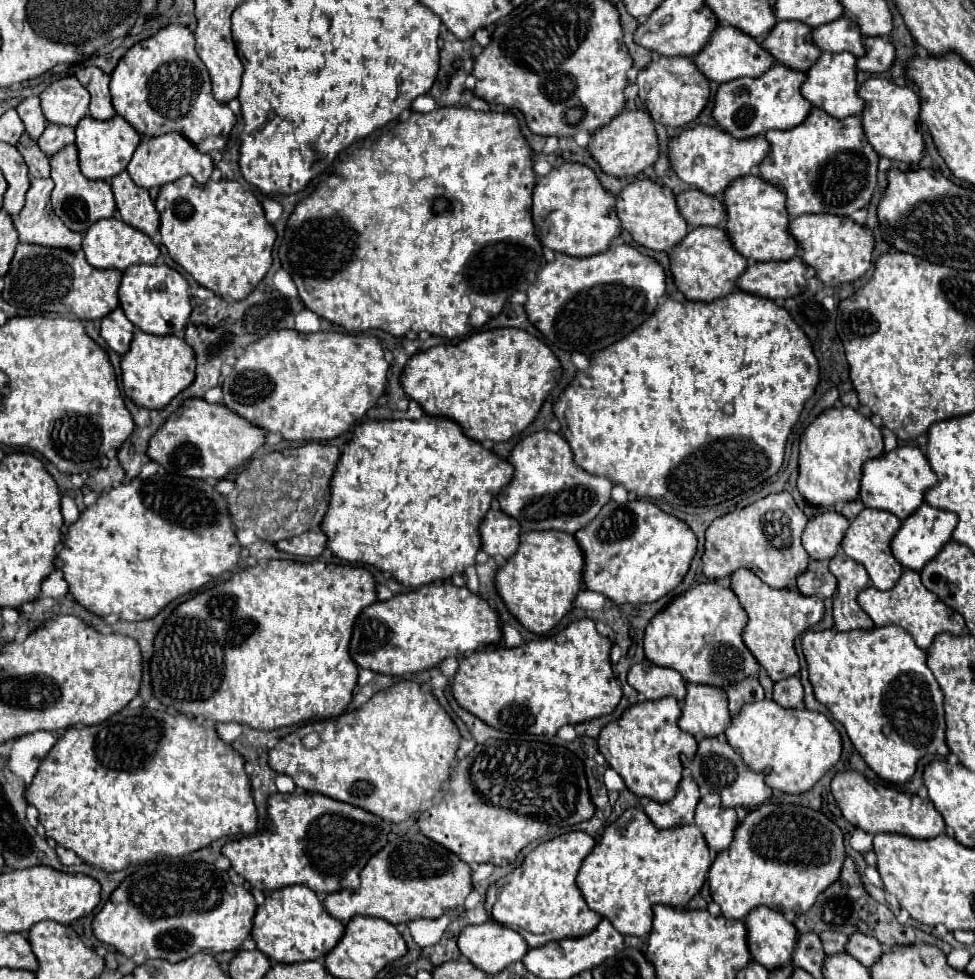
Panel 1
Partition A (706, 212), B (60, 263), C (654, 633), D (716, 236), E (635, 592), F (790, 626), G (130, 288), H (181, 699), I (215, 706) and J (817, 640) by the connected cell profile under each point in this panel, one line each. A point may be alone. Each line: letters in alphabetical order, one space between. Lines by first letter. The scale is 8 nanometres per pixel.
A
B
C
D
E
F
G
H I
J

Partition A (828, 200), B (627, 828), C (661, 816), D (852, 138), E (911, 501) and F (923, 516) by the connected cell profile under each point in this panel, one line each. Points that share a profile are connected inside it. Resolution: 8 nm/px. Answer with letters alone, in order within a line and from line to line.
A D
B
C
E
F

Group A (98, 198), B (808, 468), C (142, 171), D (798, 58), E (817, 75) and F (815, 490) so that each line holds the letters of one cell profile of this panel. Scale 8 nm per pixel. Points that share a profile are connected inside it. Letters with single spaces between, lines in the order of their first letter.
A
B F
C
D
E

